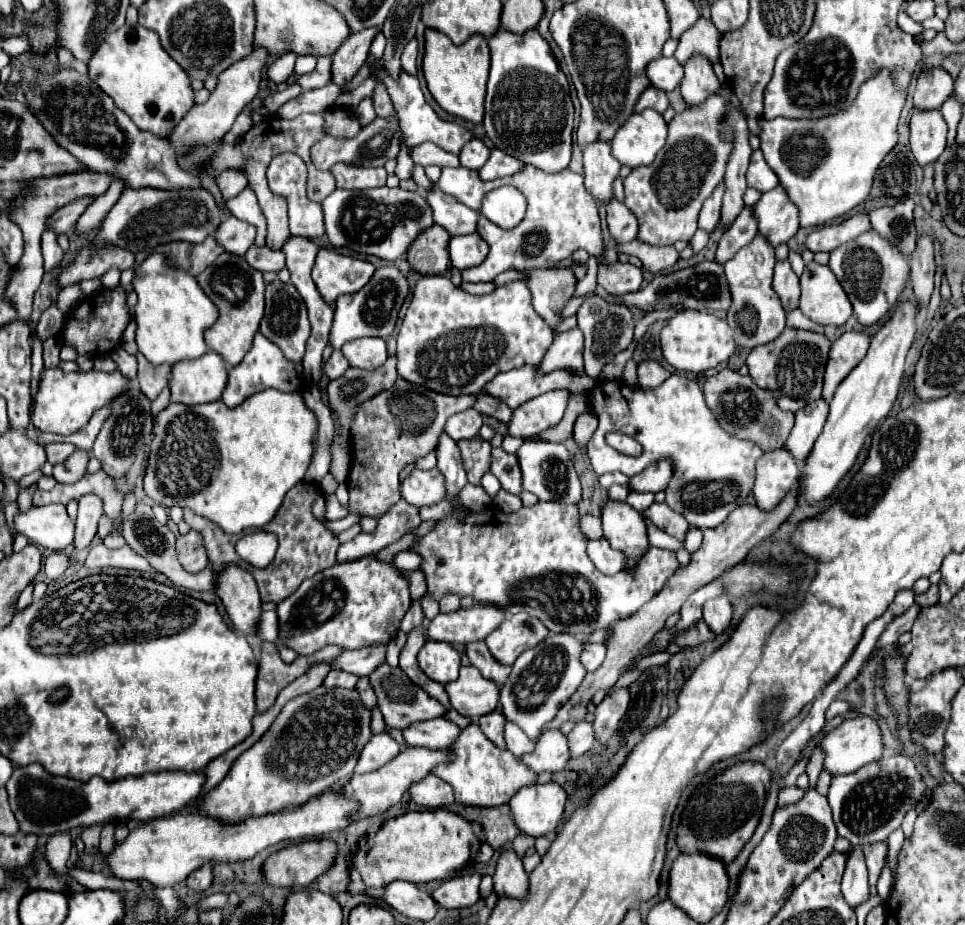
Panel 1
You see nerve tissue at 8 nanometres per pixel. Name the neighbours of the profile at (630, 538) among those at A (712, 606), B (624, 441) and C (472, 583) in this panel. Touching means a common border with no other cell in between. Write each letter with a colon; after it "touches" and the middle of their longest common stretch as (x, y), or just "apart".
A: apart
B: apart
C: touches (639, 561)

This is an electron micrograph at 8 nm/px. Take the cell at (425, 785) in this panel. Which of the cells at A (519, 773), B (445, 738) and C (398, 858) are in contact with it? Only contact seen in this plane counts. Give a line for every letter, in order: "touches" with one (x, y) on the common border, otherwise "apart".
A: touches (446, 783)
B: apart
C: touches (433, 808)

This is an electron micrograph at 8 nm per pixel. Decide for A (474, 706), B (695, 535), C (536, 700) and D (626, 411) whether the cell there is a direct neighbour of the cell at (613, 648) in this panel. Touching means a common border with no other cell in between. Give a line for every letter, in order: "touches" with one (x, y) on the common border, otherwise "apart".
A: apart
B: touches (701, 543)
C: touches (567, 701)
D: touches (726, 516)

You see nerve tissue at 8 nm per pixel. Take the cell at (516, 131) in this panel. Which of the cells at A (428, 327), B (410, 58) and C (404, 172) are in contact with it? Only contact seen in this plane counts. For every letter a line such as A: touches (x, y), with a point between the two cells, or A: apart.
A: apart
B: apart
C: apart

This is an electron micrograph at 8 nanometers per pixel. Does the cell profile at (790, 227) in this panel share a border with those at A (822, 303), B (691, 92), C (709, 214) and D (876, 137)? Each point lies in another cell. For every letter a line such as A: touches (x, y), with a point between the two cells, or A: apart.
A: apart
B: apart
C: apart
D: touches (793, 203)

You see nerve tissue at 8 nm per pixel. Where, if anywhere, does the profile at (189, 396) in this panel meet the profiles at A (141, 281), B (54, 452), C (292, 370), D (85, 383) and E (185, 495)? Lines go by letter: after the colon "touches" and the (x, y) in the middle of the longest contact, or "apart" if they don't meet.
A: touches (190, 360)
B: apart
C: touches (226, 384)
D: apart
E: touches (195, 404)

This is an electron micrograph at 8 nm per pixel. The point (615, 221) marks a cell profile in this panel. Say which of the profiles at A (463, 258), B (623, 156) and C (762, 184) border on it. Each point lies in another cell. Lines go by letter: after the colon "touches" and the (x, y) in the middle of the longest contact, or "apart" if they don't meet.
A: apart
B: apart
C: apart

